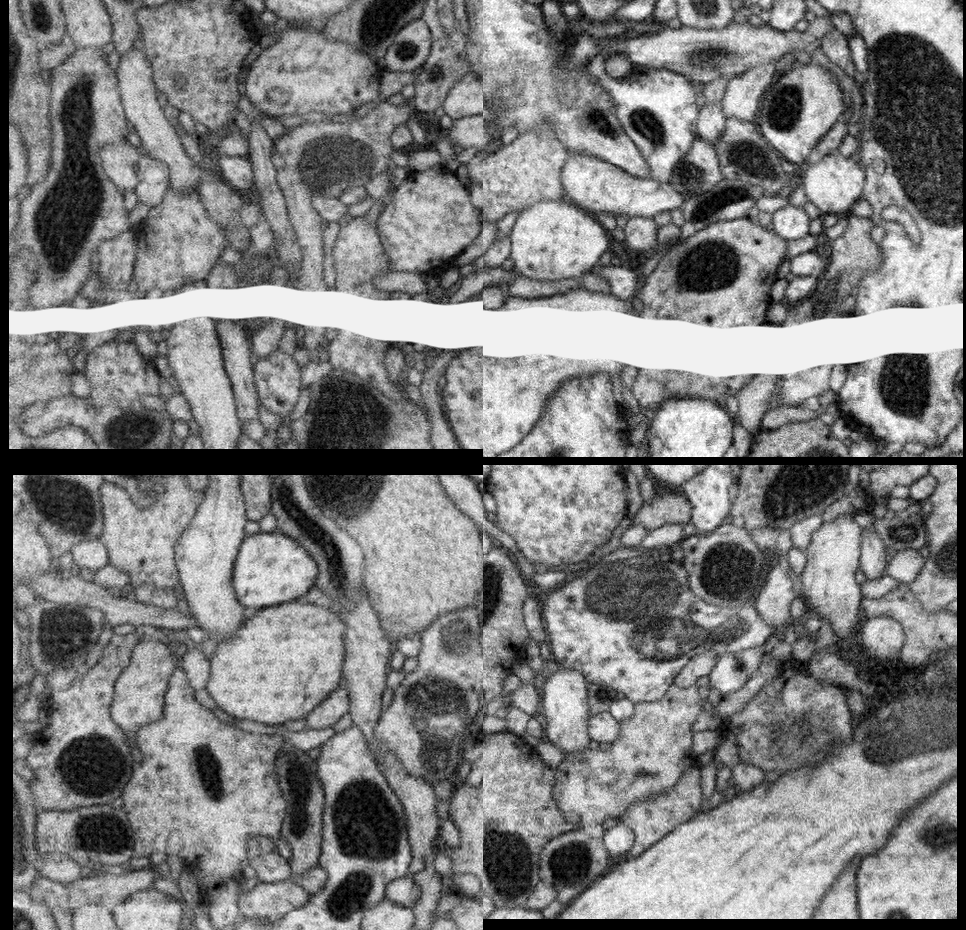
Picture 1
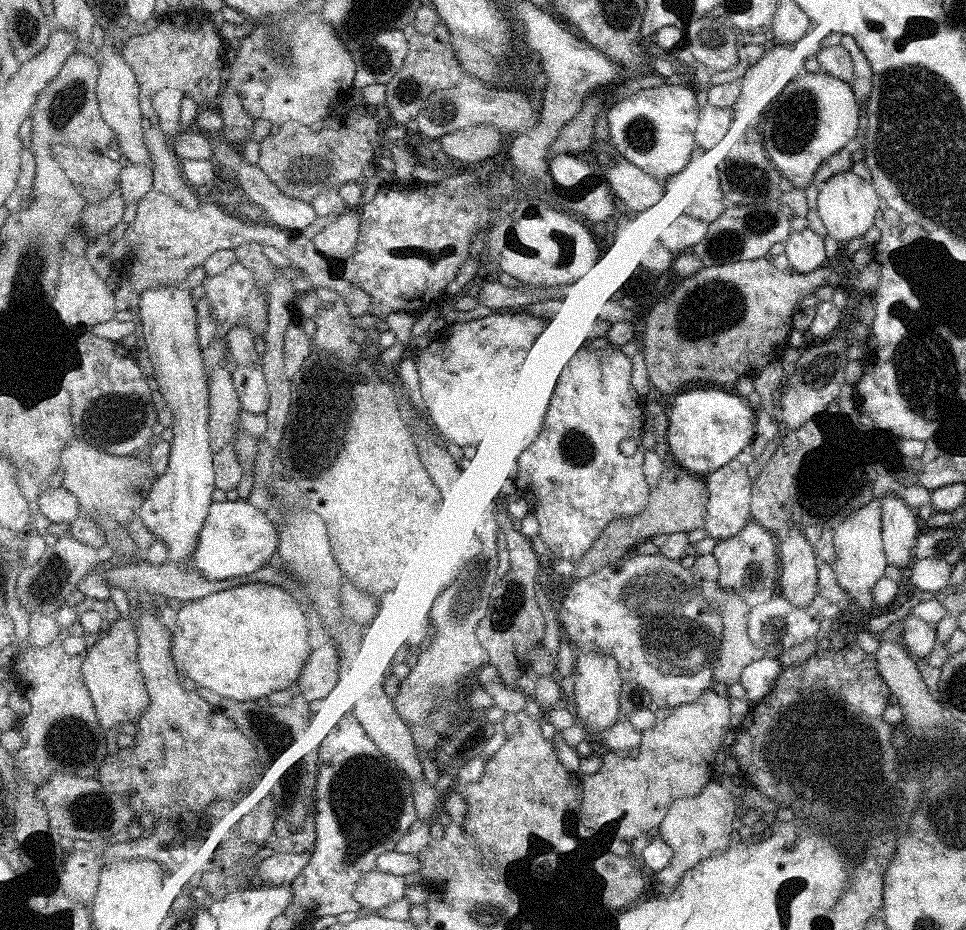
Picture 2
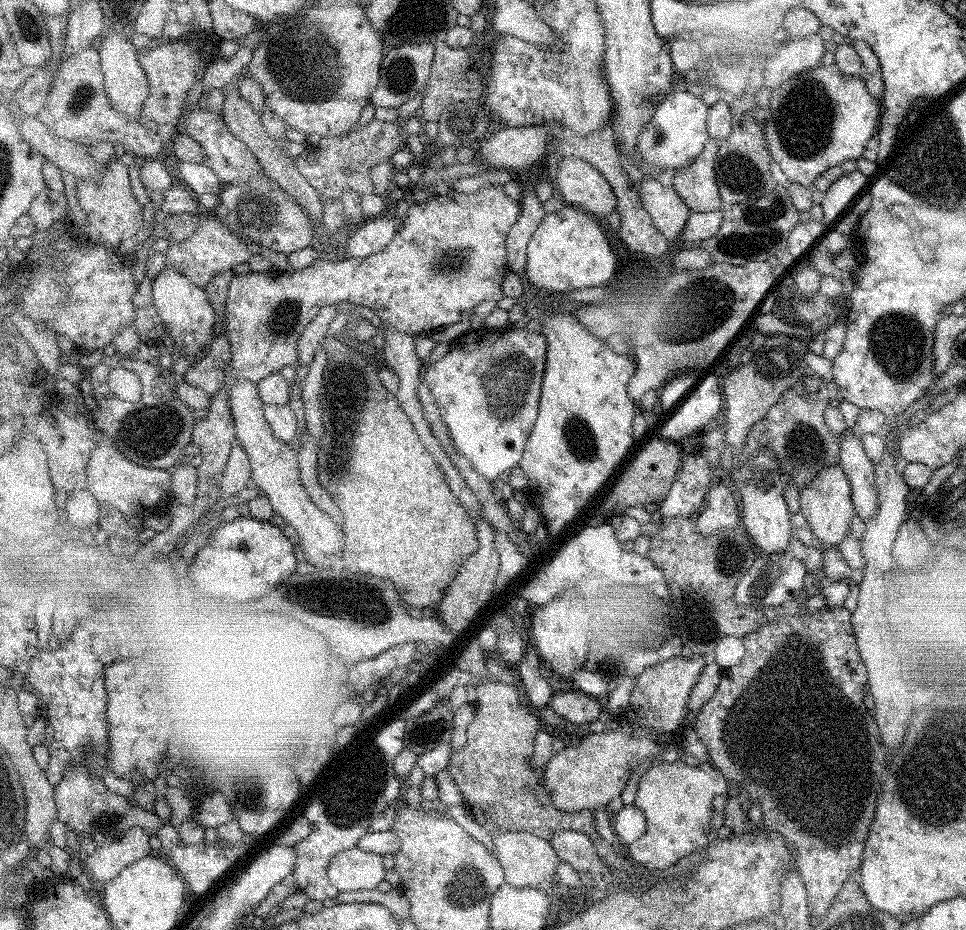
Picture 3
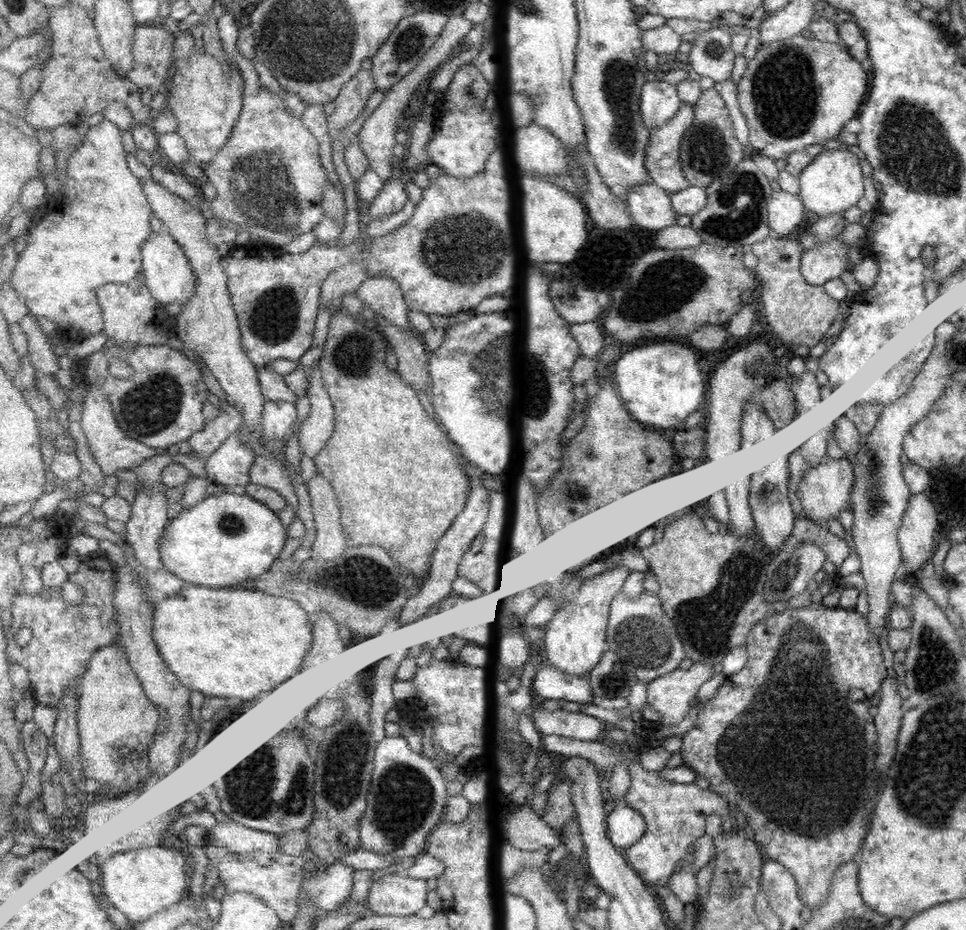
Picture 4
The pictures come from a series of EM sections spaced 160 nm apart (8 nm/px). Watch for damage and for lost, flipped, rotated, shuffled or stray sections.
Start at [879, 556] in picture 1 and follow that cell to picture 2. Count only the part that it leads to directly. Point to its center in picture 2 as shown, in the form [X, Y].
[899, 533]

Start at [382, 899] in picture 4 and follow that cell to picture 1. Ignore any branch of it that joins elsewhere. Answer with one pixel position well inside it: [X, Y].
[388, 920]

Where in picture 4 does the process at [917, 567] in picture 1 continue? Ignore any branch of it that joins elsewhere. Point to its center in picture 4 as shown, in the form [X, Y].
[917, 533]

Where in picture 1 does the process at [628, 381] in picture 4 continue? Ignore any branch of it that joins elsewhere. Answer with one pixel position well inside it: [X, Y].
[688, 440]

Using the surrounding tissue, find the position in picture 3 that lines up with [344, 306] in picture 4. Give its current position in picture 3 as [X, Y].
[341, 323]

